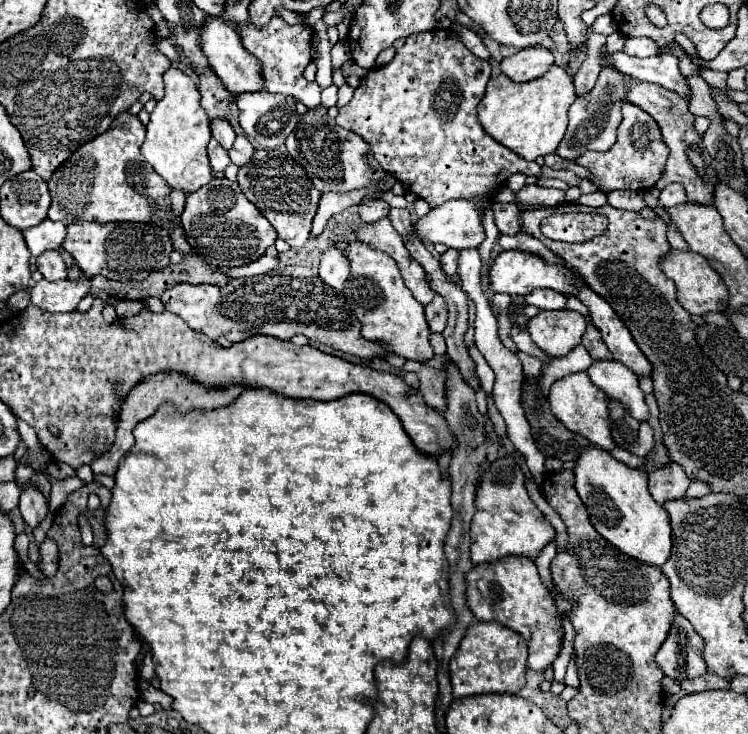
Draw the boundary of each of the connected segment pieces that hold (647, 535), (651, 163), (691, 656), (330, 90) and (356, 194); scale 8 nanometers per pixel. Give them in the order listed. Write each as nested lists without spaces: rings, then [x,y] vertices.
[[[590,447],[582,451],[574,475],[578,495],[590,513],[590,521],[608,543],[652,567],[662,567],[668,561],[672,549],[670,519],[666,509],[650,497],[644,477],[648,473],[644,469],[632,469],[616,461],[608,451]]]
[[[632,103],[622,105],[622,125],[618,127],[618,141],[606,153],[584,153],[578,159],[578,165],[584,165],[592,171],[596,187],[610,193],[616,189],[628,191],[646,191],[658,183],[664,173],[664,165],[668,159],[668,147],[662,141],[662,133],[658,123],[642,109]]]
[[[674,613],[668,637],[656,653],[656,663],[664,675],[676,681],[694,679],[706,673],[706,663],[702,661],[702,639],[680,613]]]
[[[331,85],[326,89],[323,89],[321,94],[321,103],[326,108],[336,106],[338,100],[338,88],[335,85]]]
[[[376,187],[362,189],[362,193],[360,193],[360,191],[322,193],[322,197],[320,197],[319,200],[318,213],[316,213],[314,221],[312,221],[312,233],[310,233],[310,235],[312,235],[312,237],[318,237],[318,235],[324,231],[324,227],[326,227],[326,223],[328,223],[328,219],[330,219],[332,215],[344,211],[344,209],[350,207],[350,205],[358,205],[364,197],[372,195],[374,191],[376,191]]]

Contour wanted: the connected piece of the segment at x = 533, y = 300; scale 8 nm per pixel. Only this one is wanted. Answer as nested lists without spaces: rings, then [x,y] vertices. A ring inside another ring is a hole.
[[[552,289],[532,291],[524,301],[528,305],[538,307],[540,311],[554,311],[554,309],[564,309],[566,307],[566,297],[558,291],[552,291]]]

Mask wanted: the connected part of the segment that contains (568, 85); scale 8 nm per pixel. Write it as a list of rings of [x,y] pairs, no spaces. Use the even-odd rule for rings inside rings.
[[[552,65],[542,77],[526,83],[514,83],[506,75],[496,75],[490,79],[478,105],[478,119],[490,137],[520,157],[534,161],[536,157],[554,153],[560,145],[566,133],[568,107],[574,99],[572,77],[558,65]]]

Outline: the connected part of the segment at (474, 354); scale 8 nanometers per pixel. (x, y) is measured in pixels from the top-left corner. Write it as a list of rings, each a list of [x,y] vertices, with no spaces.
[[[475,344],[469,347],[469,349],[470,356],[476,365],[476,373],[480,380],[480,384],[487,394],[491,394],[493,391],[495,374],[484,359],[484,356],[478,351]]]

